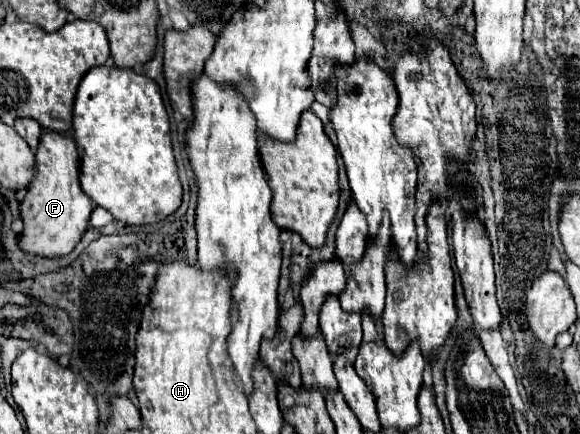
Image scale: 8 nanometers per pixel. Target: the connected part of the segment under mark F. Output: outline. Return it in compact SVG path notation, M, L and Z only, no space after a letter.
M45 129L35 157L35 179L19 205L23 231L17 245L29 255L33 253L51 259L63 257L81 241L93 211L91 199L81 191L79 185L79 153L75 139L71 135L51 133Z

